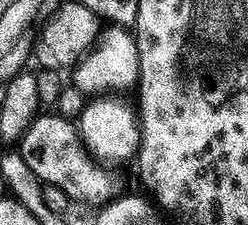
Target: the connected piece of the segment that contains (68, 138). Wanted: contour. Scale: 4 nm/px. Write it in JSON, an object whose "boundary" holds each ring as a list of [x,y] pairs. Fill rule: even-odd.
{"boundary":[[[59,114],[44,115],[37,115],[18,141],[18,151],[26,166],[30,166],[30,170],[34,170],[34,174],[44,184],[58,186],[58,190],[67,194],[69,201],[85,200],[95,206],[107,204],[114,196],[112,180],[90,155],[77,125]]]}

